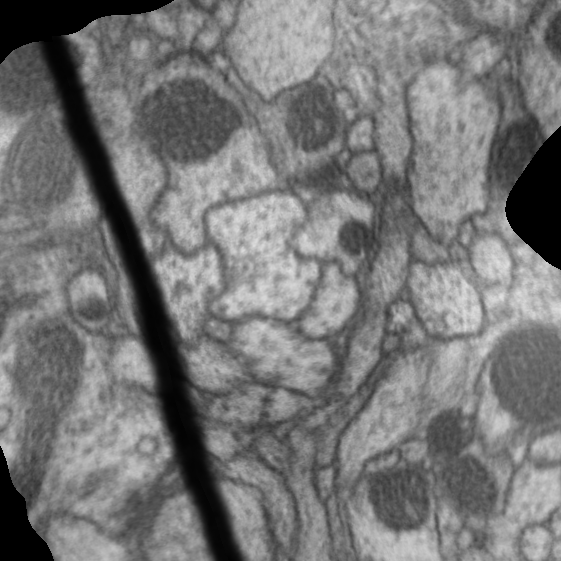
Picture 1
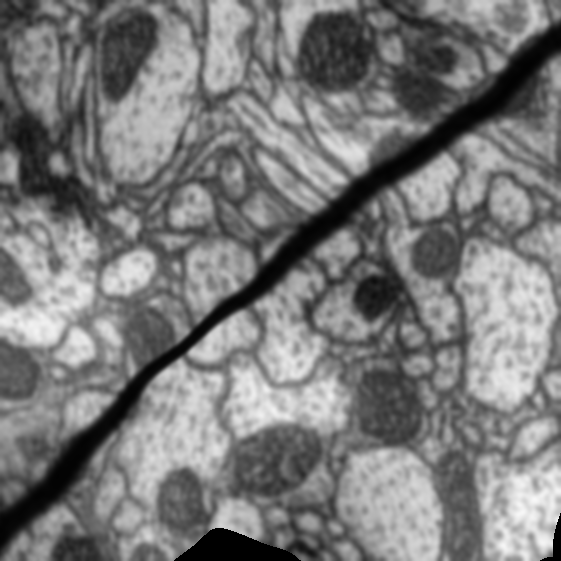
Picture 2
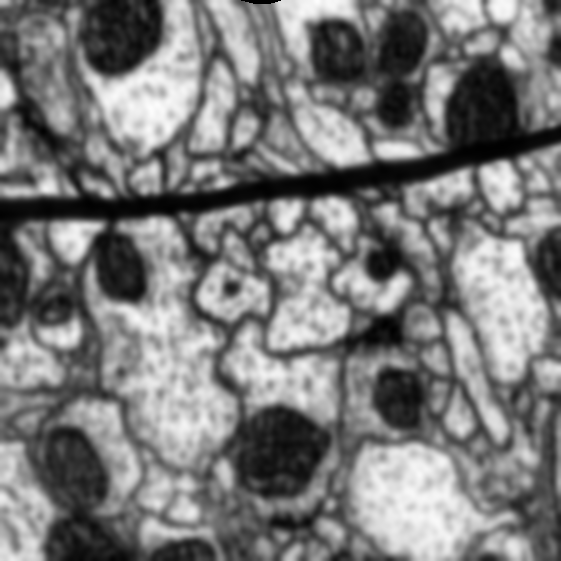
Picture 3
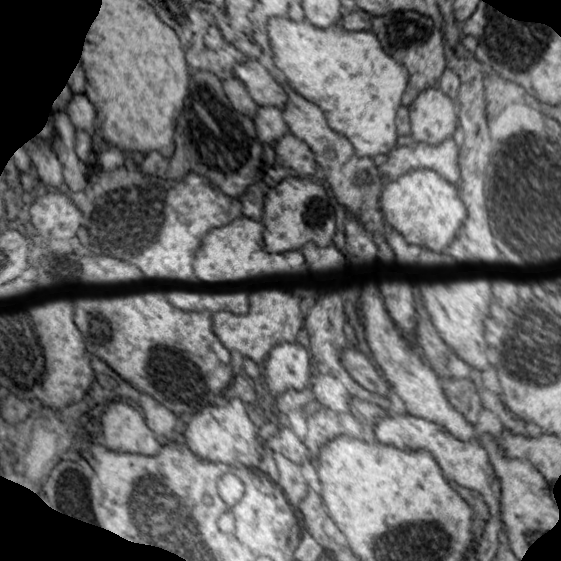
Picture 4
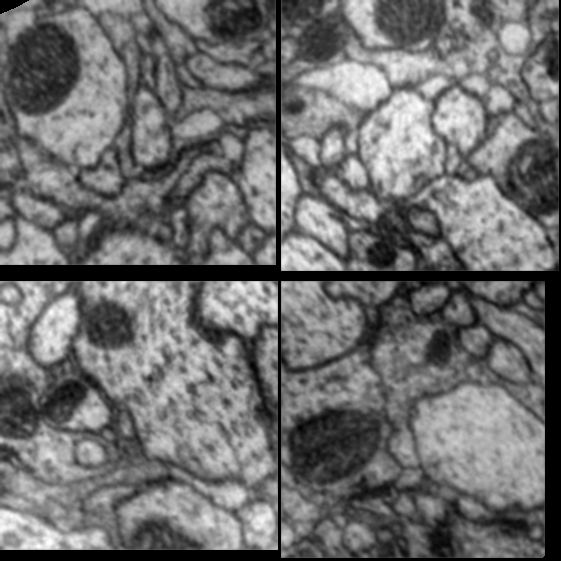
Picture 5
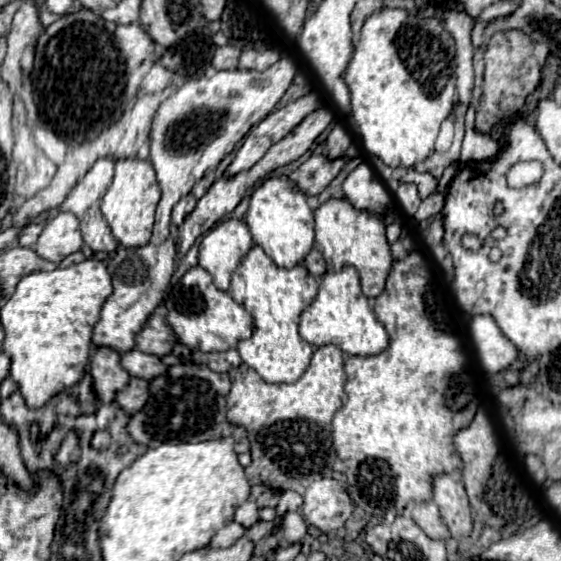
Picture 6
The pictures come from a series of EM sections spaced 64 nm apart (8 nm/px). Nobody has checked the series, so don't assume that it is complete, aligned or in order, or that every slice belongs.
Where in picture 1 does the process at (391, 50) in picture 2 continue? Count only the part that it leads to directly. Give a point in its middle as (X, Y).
(449, 519)

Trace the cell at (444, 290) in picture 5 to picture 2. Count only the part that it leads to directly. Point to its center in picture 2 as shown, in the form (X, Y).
(413, 337)

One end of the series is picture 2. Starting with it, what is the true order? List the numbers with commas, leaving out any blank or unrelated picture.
2, 6, 4, 1, 3, 5

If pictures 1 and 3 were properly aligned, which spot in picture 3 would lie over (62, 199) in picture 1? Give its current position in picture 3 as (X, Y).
(73, 422)

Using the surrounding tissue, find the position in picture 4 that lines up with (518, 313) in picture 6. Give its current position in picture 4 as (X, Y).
(144, 479)

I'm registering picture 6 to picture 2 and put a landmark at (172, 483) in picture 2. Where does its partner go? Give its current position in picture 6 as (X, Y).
(384, 474)

